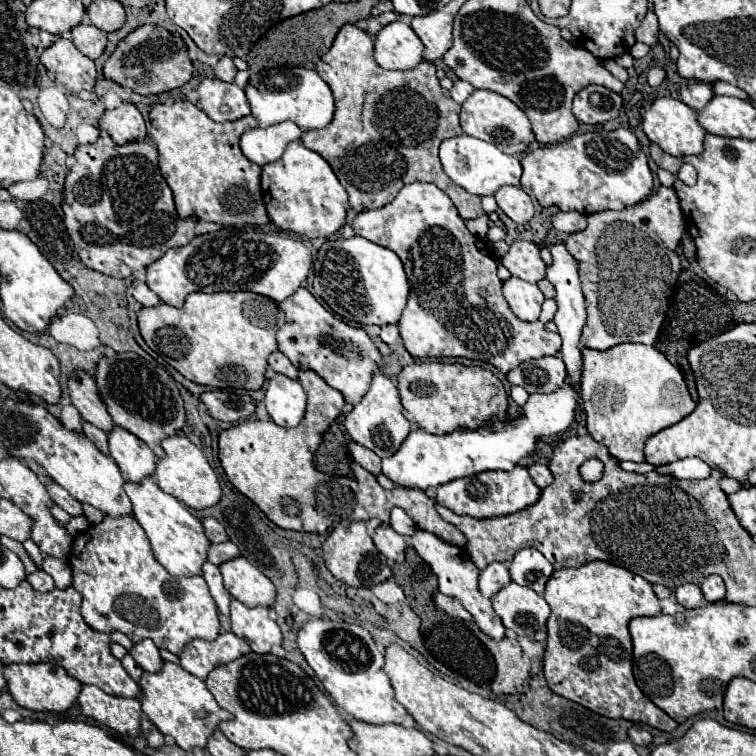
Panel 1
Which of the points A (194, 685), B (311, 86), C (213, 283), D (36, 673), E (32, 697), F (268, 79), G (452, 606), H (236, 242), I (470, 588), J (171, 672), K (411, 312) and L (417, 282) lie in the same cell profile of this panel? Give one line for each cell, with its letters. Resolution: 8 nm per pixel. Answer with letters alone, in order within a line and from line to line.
A J
B F
C H
D E
G
I
K L

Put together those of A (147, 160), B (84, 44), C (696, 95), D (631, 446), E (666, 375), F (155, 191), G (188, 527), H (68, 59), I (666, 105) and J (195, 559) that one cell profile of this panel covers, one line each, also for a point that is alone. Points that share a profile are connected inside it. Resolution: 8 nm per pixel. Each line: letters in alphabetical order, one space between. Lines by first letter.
A F
B
C
D E
G J
H
I

